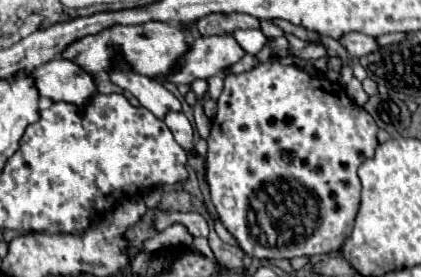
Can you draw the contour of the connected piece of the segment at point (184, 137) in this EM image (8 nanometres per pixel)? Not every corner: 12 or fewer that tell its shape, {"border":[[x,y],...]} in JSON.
{"border":[[169,112],[165,124],[177,144],[195,154],[193,126],[185,114]]}

